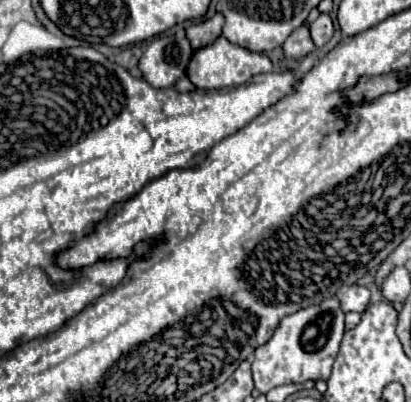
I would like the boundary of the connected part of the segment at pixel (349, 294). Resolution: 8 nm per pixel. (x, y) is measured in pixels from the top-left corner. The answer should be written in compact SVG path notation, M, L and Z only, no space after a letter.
M351 285L347 289L343 289L339 293L339 303L341 303L341 309L347 313L347 311L359 311L363 313L367 303L369 303L369 289L367 287L359 287L359 285Z

